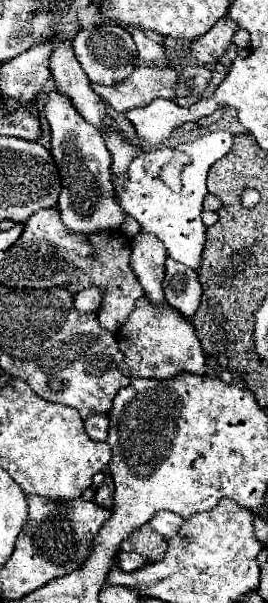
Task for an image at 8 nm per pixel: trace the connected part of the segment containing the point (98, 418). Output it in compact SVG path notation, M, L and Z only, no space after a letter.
M96 413L92 417L86 417L86 421L84 421L84 429L94 441L104 441L106 439L108 425L110 425L110 419L108 419L106 413Z

